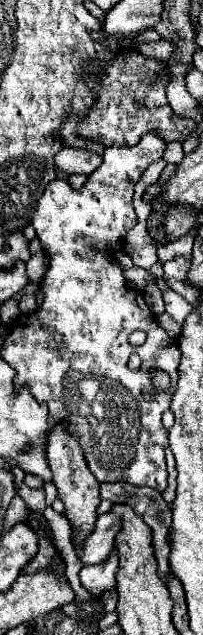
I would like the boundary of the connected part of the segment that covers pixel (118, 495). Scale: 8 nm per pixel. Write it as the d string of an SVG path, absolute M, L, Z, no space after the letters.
M125 482L101 484L101 498L111 504L127 504L137 516L141 516L153 528L155 558L159 564L159 576L167 582L169 572L169 544L167 532L171 526L171 510L163 496L147 486L131 486Z

